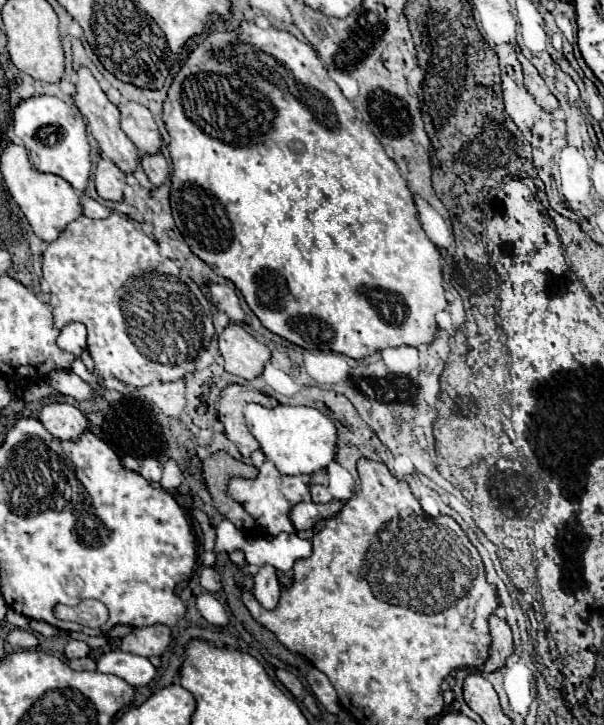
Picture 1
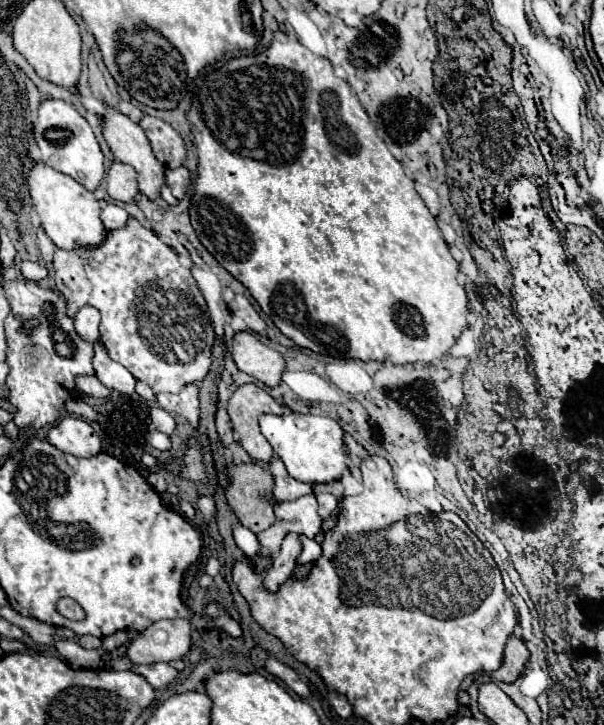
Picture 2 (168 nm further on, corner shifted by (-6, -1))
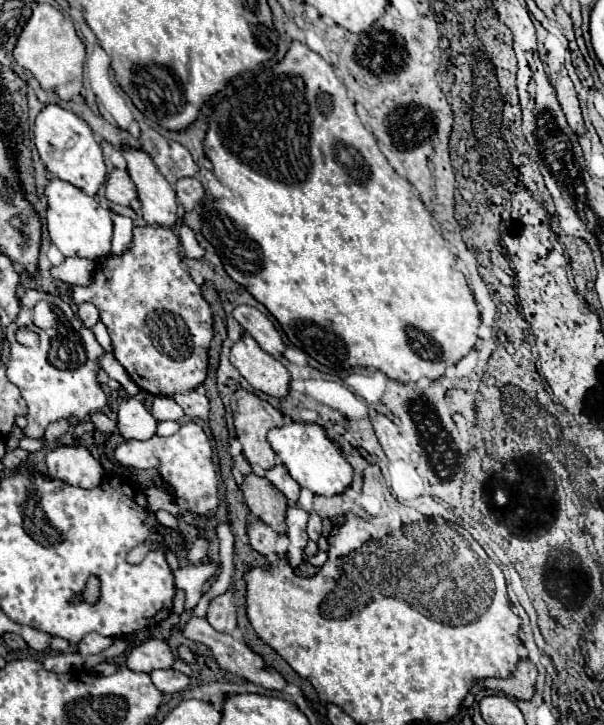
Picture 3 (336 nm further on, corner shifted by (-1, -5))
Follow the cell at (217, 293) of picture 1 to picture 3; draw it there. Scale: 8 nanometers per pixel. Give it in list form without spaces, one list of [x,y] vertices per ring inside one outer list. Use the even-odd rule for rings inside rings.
[[[238,305],[238,307],[234,307],[232,315],[244,327],[244,331],[248,331],[258,341],[258,345],[266,353],[270,353],[270,355],[282,355],[282,351],[284,351],[282,337],[274,329],[272,321],[268,321],[258,309],[248,307],[248,305]]]

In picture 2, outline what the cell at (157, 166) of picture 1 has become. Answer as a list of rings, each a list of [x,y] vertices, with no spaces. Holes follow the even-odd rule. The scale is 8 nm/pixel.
[[[179,167],[179,169],[169,169],[169,171],[165,173],[165,181],[167,181],[171,193],[173,193],[177,199],[183,199],[183,197],[187,195],[193,179],[191,179],[189,169]]]

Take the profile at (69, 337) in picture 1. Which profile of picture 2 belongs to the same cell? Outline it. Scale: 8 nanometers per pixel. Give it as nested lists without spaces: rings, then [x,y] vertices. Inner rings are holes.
[[[85,305],[77,315],[75,315],[75,329],[77,333],[85,339],[95,343],[99,339],[99,311],[91,305]]]

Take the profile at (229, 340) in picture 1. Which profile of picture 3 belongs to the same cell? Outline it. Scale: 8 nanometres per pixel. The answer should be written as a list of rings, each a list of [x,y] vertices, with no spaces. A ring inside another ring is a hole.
[[[246,333],[232,345],[230,363],[254,389],[272,397],[284,397],[288,393],[288,369],[278,359],[262,351],[252,335]]]

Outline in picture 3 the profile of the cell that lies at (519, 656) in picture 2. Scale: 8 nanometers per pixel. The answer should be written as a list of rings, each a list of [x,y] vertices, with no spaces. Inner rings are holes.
[[[520,659],[518,667],[506,679],[486,679],[486,687],[498,689],[516,699],[530,699],[534,695],[536,667],[530,659]]]

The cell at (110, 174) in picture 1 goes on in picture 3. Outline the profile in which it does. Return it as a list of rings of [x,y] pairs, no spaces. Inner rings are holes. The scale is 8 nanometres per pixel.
[[[114,169],[106,181],[106,197],[118,205],[130,205],[136,199],[136,187],[124,169]]]

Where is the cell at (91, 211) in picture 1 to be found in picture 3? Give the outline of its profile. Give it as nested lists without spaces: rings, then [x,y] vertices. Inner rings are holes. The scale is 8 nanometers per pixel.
[[[112,213],[112,223],[114,223],[114,237],[112,237],[112,255],[118,255],[122,251],[126,251],[126,247],[132,241],[132,219],[130,217],[122,217]]]

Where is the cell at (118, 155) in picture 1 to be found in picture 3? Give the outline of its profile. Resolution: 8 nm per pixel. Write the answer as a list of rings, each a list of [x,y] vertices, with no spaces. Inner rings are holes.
[[[120,145],[120,153],[128,163],[128,173],[138,189],[142,217],[148,225],[172,227],[176,223],[176,193],[174,187],[158,171],[150,155],[142,149]]]

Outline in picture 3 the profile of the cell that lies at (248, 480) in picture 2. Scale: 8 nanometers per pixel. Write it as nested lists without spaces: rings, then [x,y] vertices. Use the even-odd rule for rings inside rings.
[[[254,473],[244,475],[240,491],[244,493],[244,503],[252,519],[266,523],[278,533],[286,533],[284,513],[286,513],[288,501],[274,485],[270,485],[266,477],[258,477]]]

